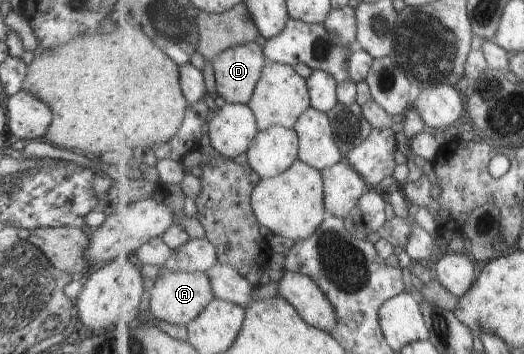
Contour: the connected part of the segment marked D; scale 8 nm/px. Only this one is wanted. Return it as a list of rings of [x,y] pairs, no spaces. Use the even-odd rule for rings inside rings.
[[[255,41],[223,51],[213,61],[219,94],[231,103],[250,103],[268,62],[264,46]]]

